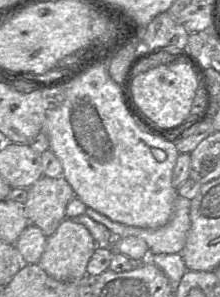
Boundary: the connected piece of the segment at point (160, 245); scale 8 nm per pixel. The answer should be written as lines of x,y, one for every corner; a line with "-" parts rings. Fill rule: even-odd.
178,195
170,220
158,228
139,228
117,223
89,207
85,215
106,226
114,238
134,236
144,240
149,254
179,254
185,246
187,233
191,227
190,207
191,200

